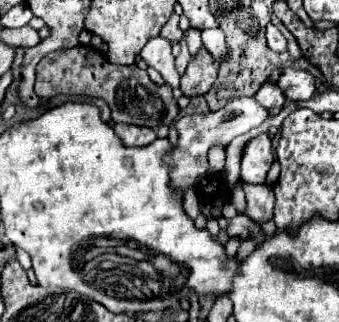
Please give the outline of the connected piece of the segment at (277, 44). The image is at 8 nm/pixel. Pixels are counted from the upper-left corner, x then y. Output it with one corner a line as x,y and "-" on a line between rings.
273,24
267,26
267,44
273,52
287,52
287,40

